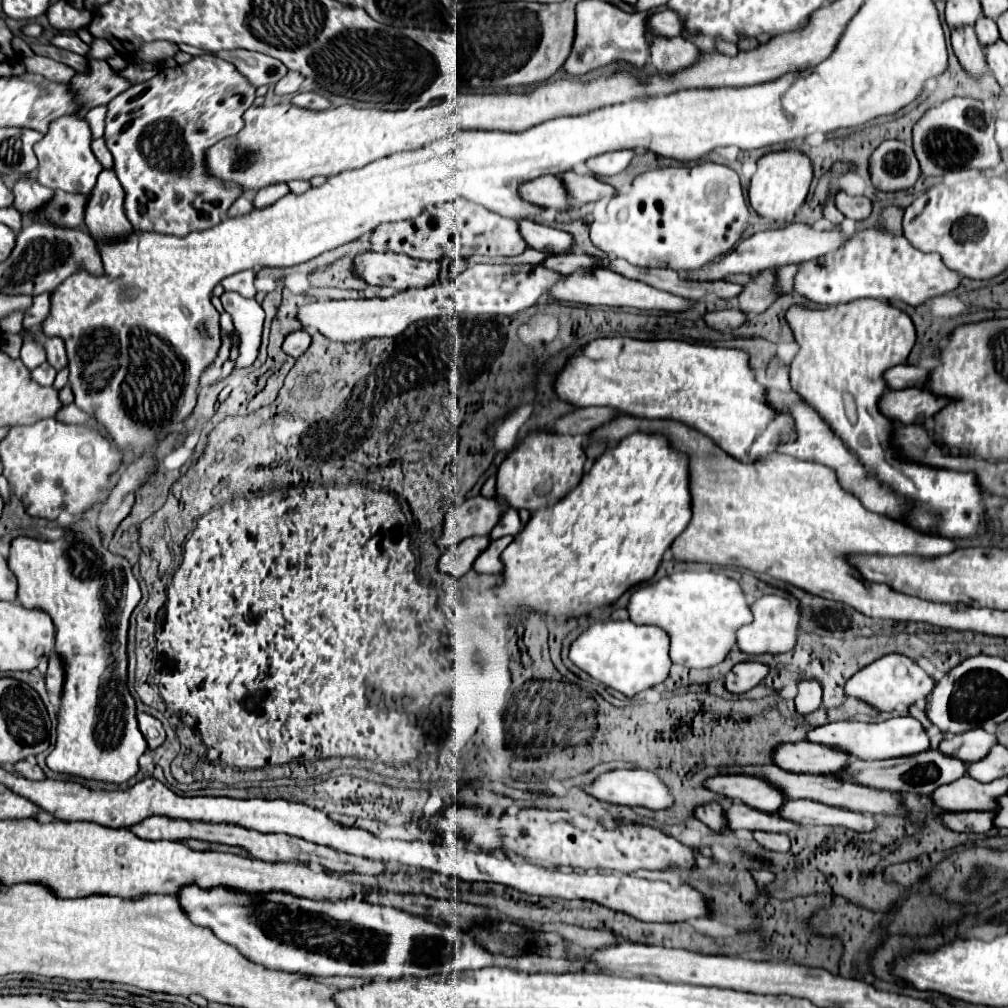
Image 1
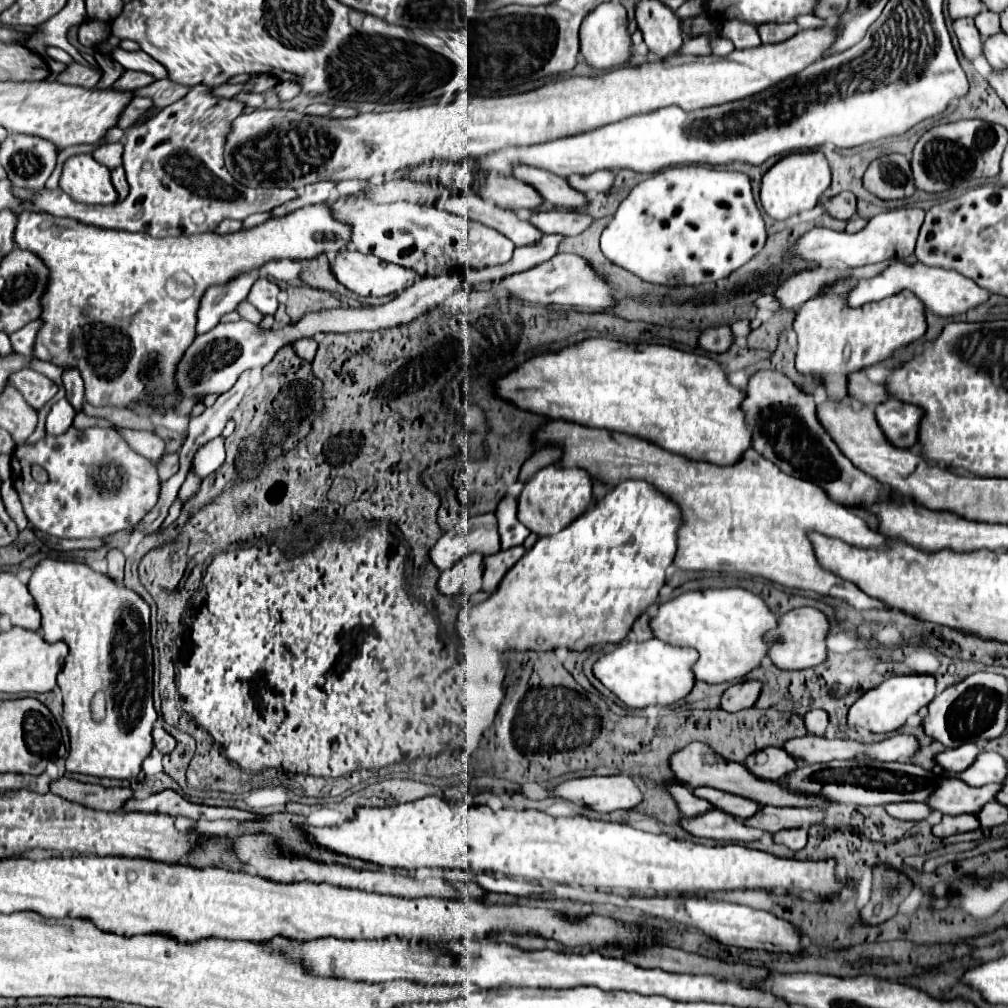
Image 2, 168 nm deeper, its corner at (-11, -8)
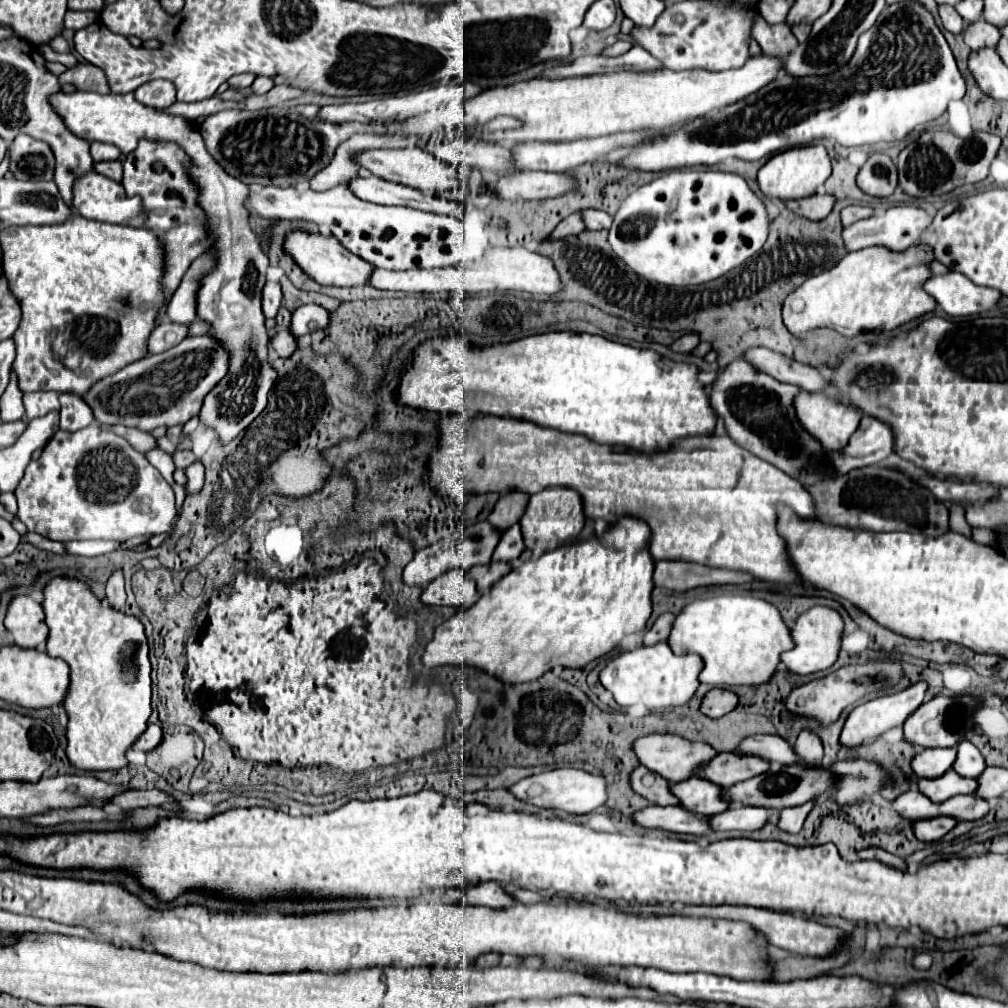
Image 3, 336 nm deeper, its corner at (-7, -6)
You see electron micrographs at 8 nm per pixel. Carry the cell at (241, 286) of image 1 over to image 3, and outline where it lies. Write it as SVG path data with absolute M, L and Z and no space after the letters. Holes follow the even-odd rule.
M266 283L264 293L262 293L262 311L266 317L274 319L278 309L282 303L282 291L280 291L280 283Z

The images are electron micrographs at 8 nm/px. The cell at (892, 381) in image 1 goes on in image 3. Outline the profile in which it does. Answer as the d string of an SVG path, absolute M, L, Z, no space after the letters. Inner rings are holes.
M750 347L744 353L744 359L754 365L760 371L766 371L768 375L772 375L778 381L786 381L786 383L794 383L800 385L802 389L824 389L826 387L826 377L822 377L822 373L810 365L802 365L786 355L774 353L770 349L764 347Z

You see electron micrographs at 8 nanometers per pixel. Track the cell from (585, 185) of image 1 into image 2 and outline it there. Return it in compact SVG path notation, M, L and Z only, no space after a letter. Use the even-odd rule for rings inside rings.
M518 171L518 179L524 183L530 183L532 187L538 187L538 191L546 195L546 201L554 205L562 205L568 209L580 209L590 203L586 193L576 191L574 187L570 187L566 179L550 175L548 171Z

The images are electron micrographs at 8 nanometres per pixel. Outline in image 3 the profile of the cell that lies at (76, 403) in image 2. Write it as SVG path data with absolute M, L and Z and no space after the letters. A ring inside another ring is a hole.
M60 395L60 429L62 431L80 431L94 423L92 409L82 401L80 395Z

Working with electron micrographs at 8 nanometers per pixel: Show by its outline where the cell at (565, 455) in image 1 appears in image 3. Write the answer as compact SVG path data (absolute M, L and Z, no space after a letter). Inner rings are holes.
M554 487L544 489L542 493L536 493L530 497L526 513L520 519L520 527L524 533L526 547L540 557L546 551L552 551L560 545L572 543L580 537L580 531L584 527L584 511L582 511L582 499L574 489L566 487Z

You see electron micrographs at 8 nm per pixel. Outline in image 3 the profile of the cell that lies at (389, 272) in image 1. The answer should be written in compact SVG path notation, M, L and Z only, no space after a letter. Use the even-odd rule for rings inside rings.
M288 231L282 249L308 277L312 277L320 285L354 287L354 285L366 285L366 277L370 277L372 265L362 261L358 255L346 251L342 243L334 237L324 237L320 233L308 233L308 231Z

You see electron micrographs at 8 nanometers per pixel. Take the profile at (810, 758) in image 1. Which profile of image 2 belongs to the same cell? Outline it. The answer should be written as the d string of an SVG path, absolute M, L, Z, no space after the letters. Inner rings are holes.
M768 747L766 751L758 751L746 759L746 767L754 771L760 779L770 779L770 781L782 781L786 775L794 773L800 767L802 761L796 757L790 757L784 749Z

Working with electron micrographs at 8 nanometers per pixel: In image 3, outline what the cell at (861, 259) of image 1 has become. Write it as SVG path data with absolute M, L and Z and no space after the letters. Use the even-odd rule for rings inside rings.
M950 271L948 275L934 275L924 283L924 289L950 317L984 313L1002 297L998 289L978 287L958 271Z

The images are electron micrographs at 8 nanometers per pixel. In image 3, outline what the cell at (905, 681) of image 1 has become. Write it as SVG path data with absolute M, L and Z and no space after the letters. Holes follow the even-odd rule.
M916 683L916 685L908 687L906 691L894 693L894 695L884 695L884 697L878 697L878 699L872 699L868 703L858 705L848 715L848 719L844 723L844 729L842 729L842 735L840 735L840 743L844 747L860 747L862 743L884 735L888 729L900 727L906 721L906 717L910 713L914 713L924 703L924 695L926 695L926 683Z

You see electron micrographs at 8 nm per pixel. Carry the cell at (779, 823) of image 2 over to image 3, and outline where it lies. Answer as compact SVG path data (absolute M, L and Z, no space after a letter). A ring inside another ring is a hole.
M732 805L724 813L708 817L712 831L730 831L730 829L760 829L768 821L770 811L764 807Z

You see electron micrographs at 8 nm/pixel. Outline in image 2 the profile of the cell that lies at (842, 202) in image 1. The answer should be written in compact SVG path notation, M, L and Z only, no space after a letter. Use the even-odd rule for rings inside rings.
M840 193L834 199L830 199L830 203L826 205L828 213L836 219L852 219L856 217L856 197L852 193Z

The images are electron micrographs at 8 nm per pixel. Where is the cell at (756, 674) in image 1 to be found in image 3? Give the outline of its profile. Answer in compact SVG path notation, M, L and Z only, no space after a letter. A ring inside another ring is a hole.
M710 689L706 693L706 697L702 699L700 711L710 719L718 719L718 717L734 711L736 703L738 703L738 697L732 691L728 691L728 689Z

